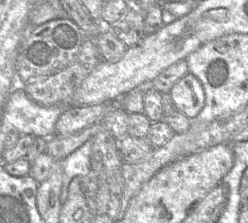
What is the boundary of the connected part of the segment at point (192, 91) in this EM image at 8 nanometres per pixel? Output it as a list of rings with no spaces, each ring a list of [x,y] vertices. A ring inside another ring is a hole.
[[[191,73],[179,79],[171,91],[170,96],[175,109],[194,120],[205,105],[205,91],[200,80]]]

